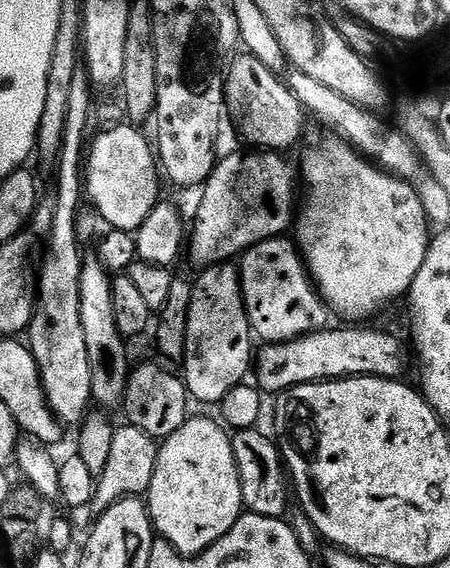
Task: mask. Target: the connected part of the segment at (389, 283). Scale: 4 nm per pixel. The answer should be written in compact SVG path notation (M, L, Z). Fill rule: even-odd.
M332 140L325 142L322 146L317 146L314 150L309 150L305 154L305 159L299 166L299 174L305 177L305 182L309 185L309 203L305 206L305 211L300 211L299 217L295 222L295 231L297 230L296 241L299 243L299 249L305 259L305 264L309 268L310 275L321 295L325 299L330 311L342 314L345 318L369 318L376 310L384 308L388 302L393 302L397 297L408 295L410 288L413 286L415 276L419 268L423 268L423 260L429 251L431 241L431 225L428 217L424 214L423 204L420 203L420 197L416 189L408 181L399 178L382 169L381 166L374 164L364 154L355 150L345 141Z

